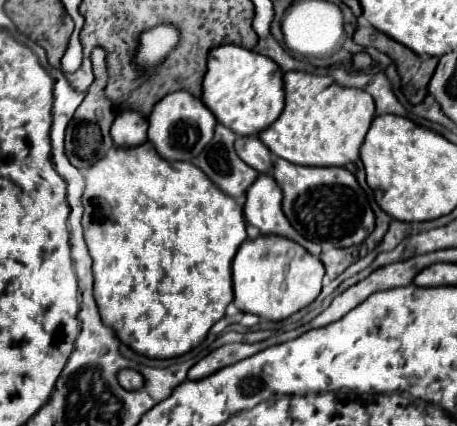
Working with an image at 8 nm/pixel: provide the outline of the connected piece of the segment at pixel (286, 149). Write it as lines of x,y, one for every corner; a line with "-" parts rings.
289,71
285,81
285,109
259,139
273,155
297,165
311,167
345,167
359,159
363,137
375,117
373,97
365,89
341,87
331,77

